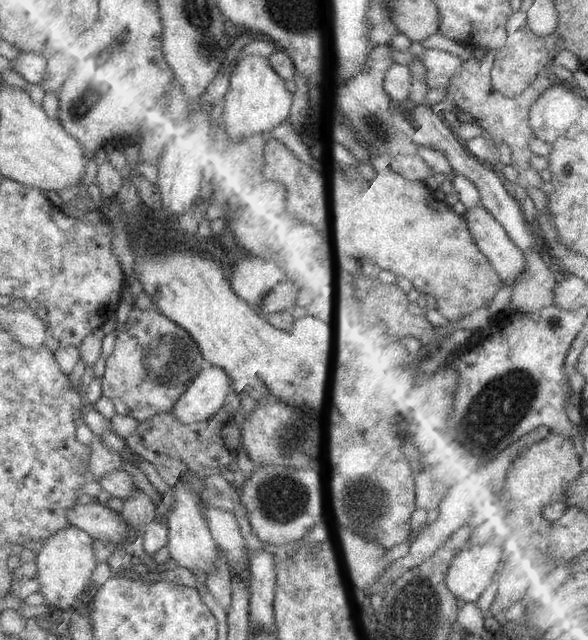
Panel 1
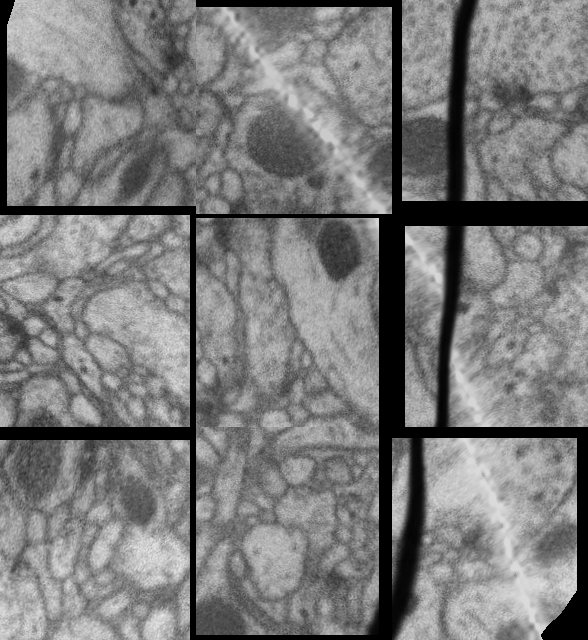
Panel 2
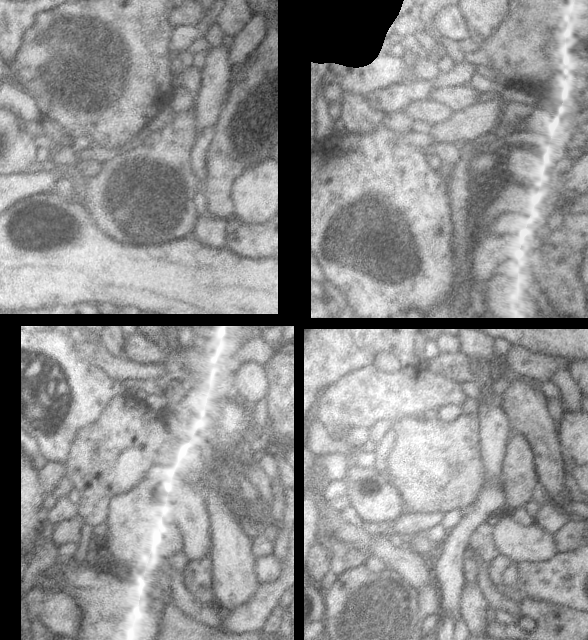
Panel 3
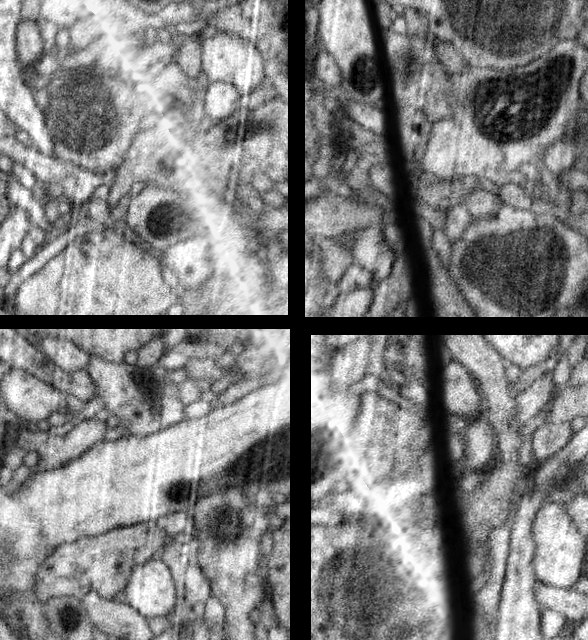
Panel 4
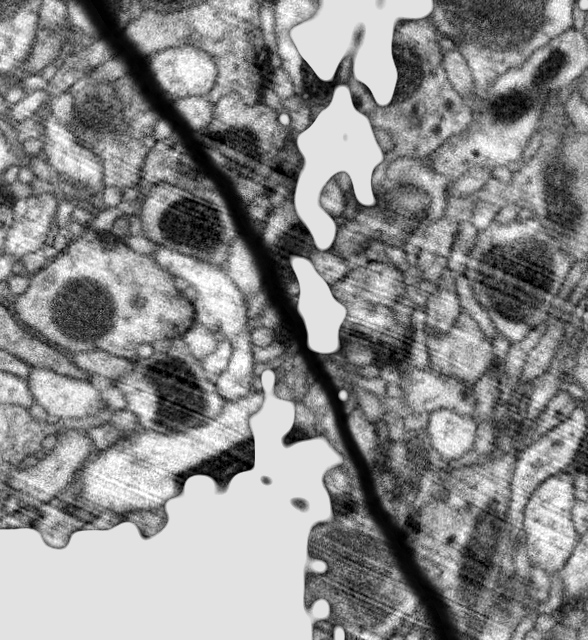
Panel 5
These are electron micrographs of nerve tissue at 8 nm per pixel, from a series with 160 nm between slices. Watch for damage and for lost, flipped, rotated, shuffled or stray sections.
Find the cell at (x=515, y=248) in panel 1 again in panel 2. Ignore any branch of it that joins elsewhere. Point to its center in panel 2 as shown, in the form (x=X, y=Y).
(x=110, y=356)

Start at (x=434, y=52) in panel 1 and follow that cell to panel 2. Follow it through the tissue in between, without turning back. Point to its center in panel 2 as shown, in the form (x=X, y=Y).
(x=62, y=552)

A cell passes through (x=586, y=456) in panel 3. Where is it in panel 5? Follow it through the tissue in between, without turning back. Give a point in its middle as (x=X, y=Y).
(x=65, y=397)

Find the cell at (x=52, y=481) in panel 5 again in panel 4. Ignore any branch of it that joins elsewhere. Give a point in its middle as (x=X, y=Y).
(x=52, y=451)

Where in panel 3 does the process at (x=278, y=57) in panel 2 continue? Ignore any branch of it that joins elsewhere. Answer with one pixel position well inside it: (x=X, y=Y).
(x=218, y=73)

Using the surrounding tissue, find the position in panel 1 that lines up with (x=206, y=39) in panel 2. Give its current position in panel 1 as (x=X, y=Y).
(x=465, y=589)

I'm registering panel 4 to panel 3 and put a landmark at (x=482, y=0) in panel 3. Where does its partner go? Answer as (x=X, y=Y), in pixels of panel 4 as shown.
(x=554, y=552)

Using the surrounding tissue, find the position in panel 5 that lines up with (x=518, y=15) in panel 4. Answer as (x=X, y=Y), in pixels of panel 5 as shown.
(x=511, y=17)

